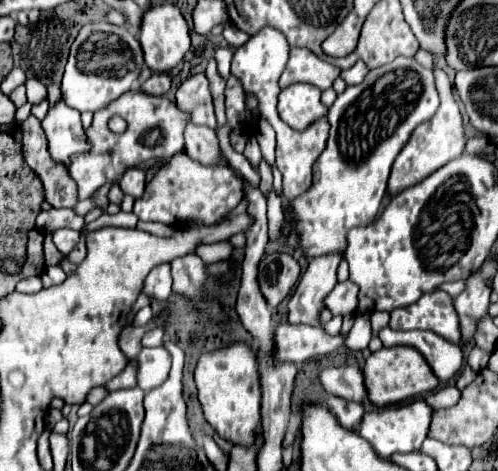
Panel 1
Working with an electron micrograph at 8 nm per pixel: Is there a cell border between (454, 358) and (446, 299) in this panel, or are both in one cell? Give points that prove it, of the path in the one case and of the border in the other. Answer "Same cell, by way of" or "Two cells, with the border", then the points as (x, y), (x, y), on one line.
Two cells, with the border (388, 326), (395, 331), (427, 330), (435, 332), (438, 336), (448, 340), (448, 342), (461, 343)

